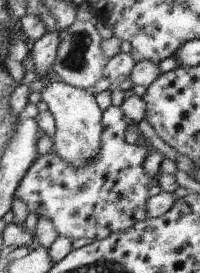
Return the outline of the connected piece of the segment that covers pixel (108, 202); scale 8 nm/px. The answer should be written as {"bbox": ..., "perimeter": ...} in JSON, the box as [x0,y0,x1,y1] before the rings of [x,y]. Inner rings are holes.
{"bbox":[17,106,160,241],"perimeter":[[[109,106],[103,111],[102,128],[104,130],[102,130],[102,146],[98,156],[94,160],[90,160],[86,166],[76,168],[76,166],[68,164],[68,161],[65,161],[58,154],[58,151],[51,150],[47,155],[38,159],[28,171],[20,183],[17,198],[24,201],[32,212],[50,218],[58,226],[60,236],[66,236],[72,241],[80,240],[80,238],[88,238],[88,240],[107,239],[109,235],[140,223],[140,220],[147,218],[147,203],[150,199],[148,188],[156,184],[160,173],[155,178],[150,178],[146,174],[142,163],[144,158],[155,148],[148,141],[146,144],[128,144],[124,138],[128,126],[132,126],[132,120],[128,120],[124,116],[121,107]]]}

